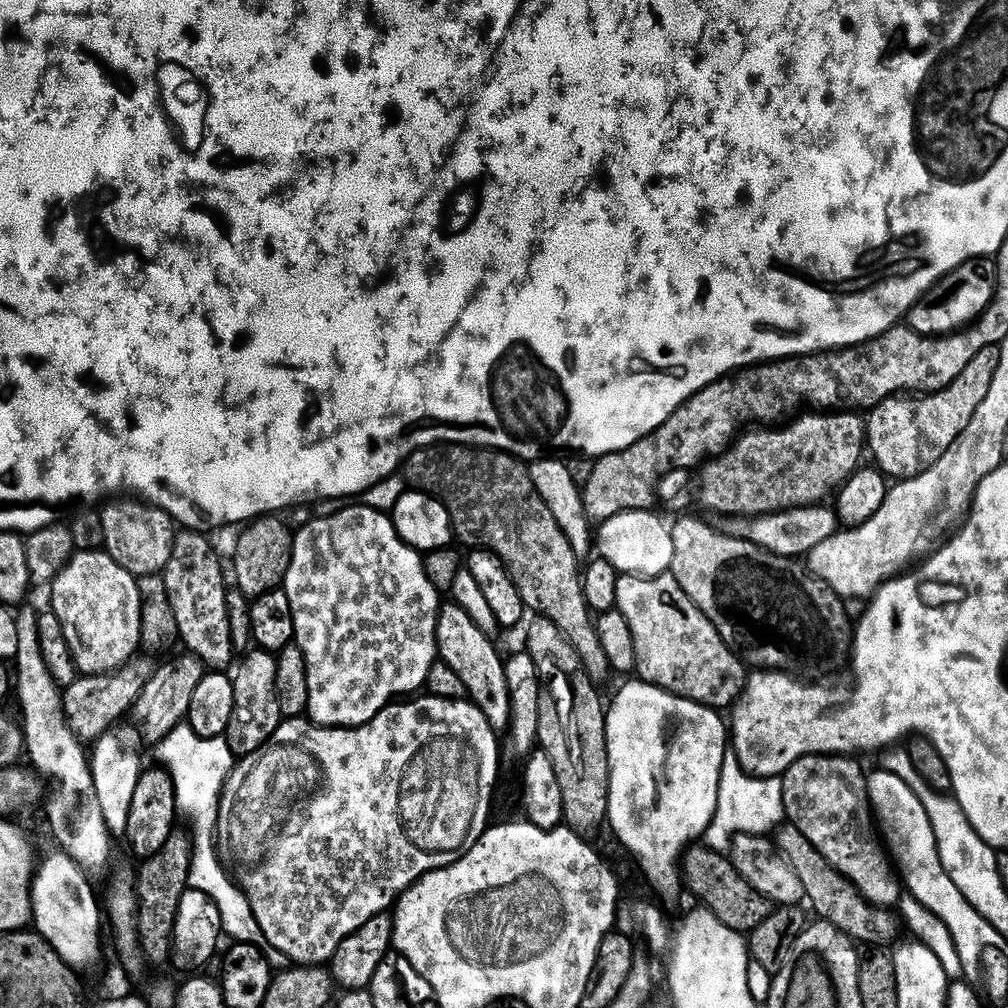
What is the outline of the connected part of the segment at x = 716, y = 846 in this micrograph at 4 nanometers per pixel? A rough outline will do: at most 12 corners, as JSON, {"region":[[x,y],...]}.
{"region":[[725,759],[706,833],[721,854],[734,837],[768,834],[785,820],[783,779]]}

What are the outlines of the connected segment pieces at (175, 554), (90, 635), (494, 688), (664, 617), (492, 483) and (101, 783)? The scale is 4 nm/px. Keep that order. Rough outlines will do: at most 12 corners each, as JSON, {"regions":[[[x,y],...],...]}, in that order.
{"regions":[[[196,530],[162,573],[178,636],[216,670],[232,660],[224,572]],[[77,551],[50,611],[85,676],[141,647],[140,595],[107,551]],[[462,605],[436,617],[439,659],[497,734],[512,720],[506,660]],[[624,574],[635,675],[717,710],[750,683],[671,574]],[[420,448],[409,489],[610,676],[577,549],[510,452]],[[113,726],[90,752],[99,819],[127,833],[142,736]]]}

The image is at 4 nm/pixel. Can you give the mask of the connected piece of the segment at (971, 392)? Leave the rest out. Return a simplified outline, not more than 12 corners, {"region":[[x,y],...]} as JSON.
{"region":[[982,350],[940,392],[883,400],[875,467],[922,474],[970,426],[998,370]]}

